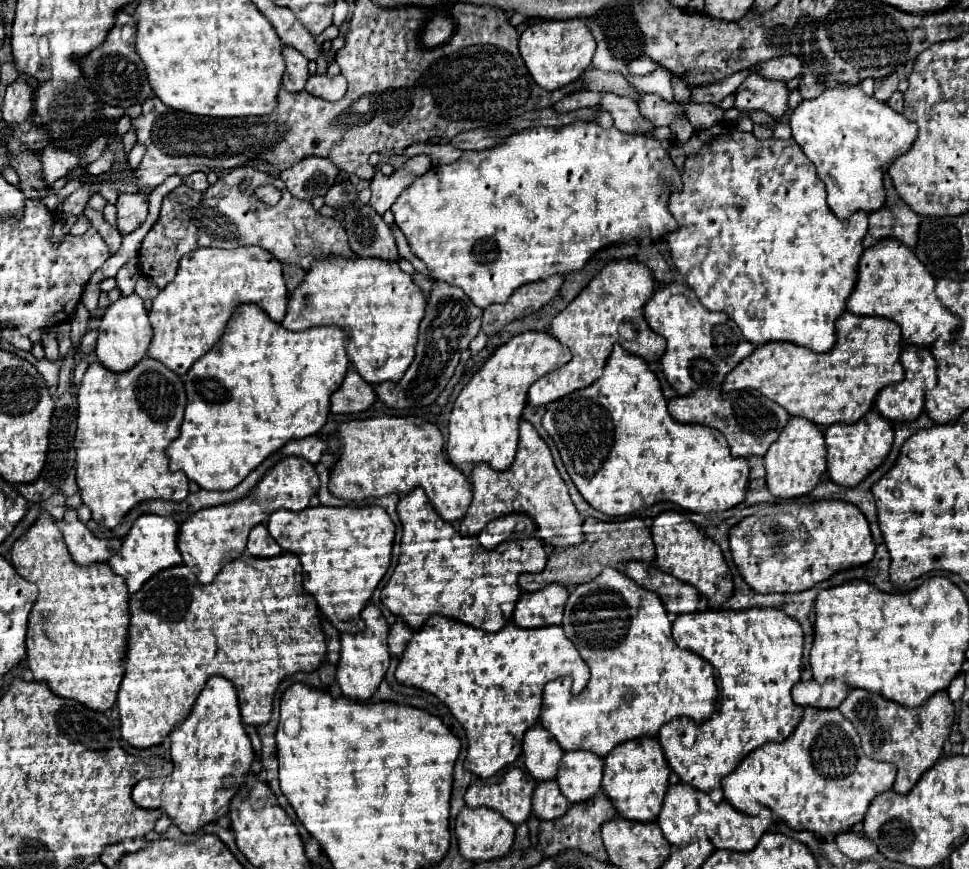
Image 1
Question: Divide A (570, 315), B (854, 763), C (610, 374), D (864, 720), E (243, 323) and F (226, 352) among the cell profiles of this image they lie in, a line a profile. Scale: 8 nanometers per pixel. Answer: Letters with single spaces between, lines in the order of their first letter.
A
B
C
D
E F

